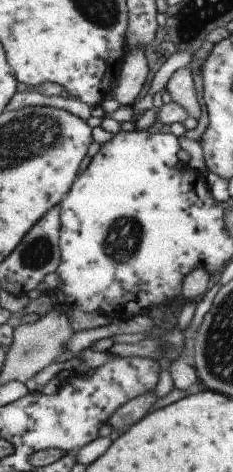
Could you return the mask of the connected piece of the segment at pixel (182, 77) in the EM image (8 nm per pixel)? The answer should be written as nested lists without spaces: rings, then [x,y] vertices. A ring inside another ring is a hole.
[[[188,67],[175,70],[165,85],[172,102],[184,108],[189,117],[197,120],[200,116],[200,106],[196,100],[194,86]]]

